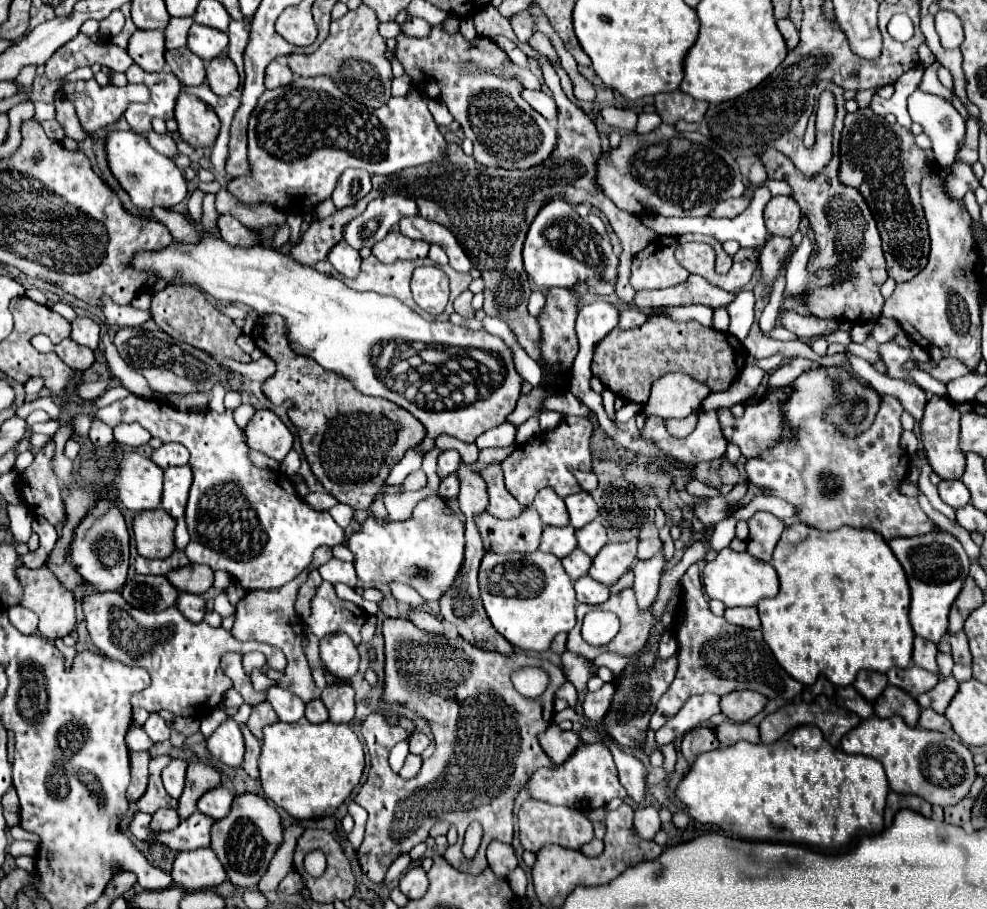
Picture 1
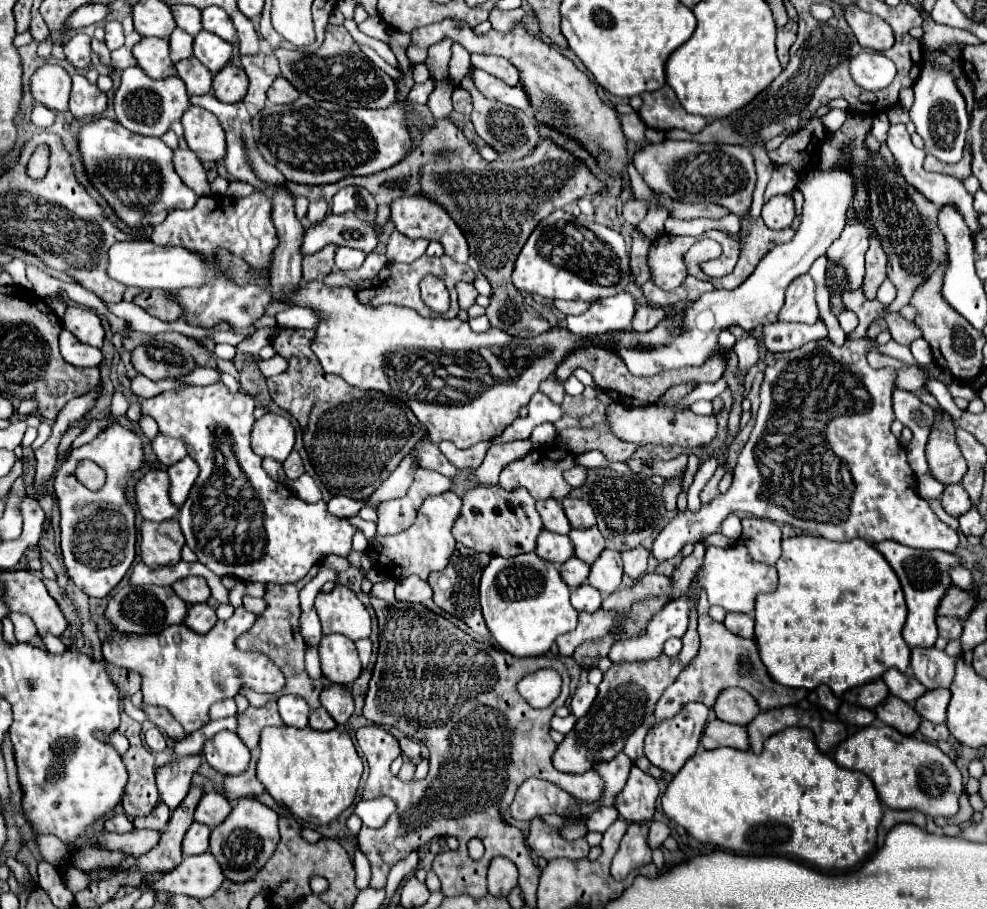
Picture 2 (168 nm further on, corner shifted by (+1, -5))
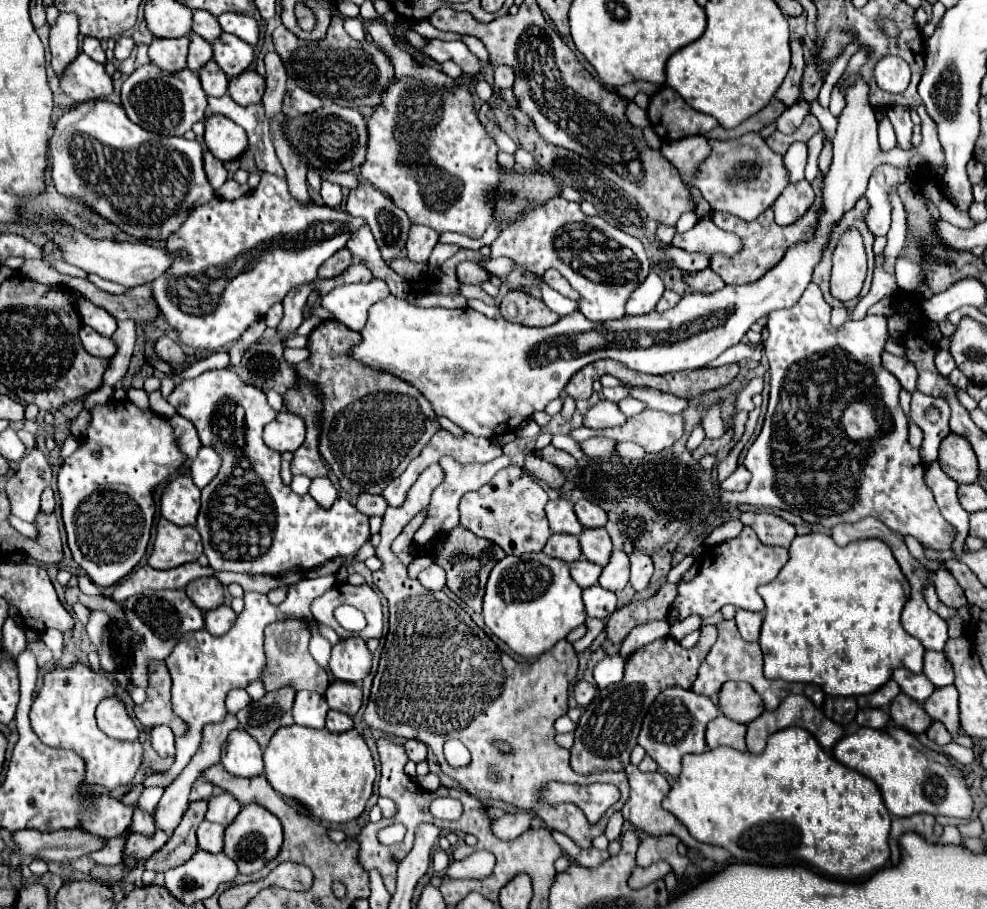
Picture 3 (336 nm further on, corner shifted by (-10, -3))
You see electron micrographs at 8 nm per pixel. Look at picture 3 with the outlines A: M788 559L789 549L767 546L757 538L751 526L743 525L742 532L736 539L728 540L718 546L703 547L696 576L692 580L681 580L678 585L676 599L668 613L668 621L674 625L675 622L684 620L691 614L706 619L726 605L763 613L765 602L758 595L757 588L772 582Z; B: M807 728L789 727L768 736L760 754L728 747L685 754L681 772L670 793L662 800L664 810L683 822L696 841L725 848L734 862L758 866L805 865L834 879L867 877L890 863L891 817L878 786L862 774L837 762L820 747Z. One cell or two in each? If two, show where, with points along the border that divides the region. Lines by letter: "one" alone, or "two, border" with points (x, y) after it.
A: one
B: one

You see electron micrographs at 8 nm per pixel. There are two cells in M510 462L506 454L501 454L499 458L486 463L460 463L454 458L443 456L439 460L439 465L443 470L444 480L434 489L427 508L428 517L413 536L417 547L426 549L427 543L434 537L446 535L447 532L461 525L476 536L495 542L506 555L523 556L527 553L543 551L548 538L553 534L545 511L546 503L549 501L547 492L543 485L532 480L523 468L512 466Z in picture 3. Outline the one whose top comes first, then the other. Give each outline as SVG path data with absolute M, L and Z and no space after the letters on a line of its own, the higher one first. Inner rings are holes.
M501 454L499 458L486 463L460 463L454 458L443 456L439 460L439 465L441 470L443 470L444 480L434 489L427 508L428 517L413 536L413 541L415 541L417 547L426 549L427 543L433 540L434 537L446 535L447 532L459 526L459 503L462 496L466 492L474 491L484 486L484 484L491 482L496 472L510 466L510 462L510 458L506 454Z
M510 465L496 472L491 482L474 491L466 492L462 496L459 503L459 521L461 526L464 526L476 536L487 538L491 542L498 544L506 555L523 556L527 553L537 553L543 551L548 538L553 534L545 511L548 501L547 492L545 492L541 483L539 484L536 480L532 480L524 472L523 468Z

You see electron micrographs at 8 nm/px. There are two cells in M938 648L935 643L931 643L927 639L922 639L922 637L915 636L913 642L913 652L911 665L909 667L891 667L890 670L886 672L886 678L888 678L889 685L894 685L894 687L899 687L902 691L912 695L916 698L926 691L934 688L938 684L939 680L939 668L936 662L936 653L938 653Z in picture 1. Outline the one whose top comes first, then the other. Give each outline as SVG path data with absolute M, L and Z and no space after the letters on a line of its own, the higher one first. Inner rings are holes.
M915 636L911 664L921 667L935 675L939 675L939 668L936 662L936 653L938 652L935 643L931 643L931 641L927 639L922 639L922 637Z
M911 664L905 668L891 667L886 672L886 678L888 678L889 685L899 687L902 691L906 691L916 698L918 695L934 688L940 677Z

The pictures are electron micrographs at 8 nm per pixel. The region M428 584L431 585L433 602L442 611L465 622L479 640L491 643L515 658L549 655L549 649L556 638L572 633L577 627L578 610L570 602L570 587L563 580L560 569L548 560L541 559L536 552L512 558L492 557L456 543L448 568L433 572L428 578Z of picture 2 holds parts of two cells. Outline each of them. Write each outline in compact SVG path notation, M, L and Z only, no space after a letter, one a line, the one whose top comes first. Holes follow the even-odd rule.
M456 543L453 556L449 560L448 568L445 571L433 572L428 578L428 584L431 585L433 602L446 614L455 616L469 626L469 628L477 635L479 640L491 643L494 647L498 647L495 643L493 635L489 633L483 618L480 606L479 586L482 572L489 565L492 556L485 553L475 552L465 545Z
M536 552L519 554L512 558L491 557L489 565L482 572L479 586L480 606L486 627L498 648L515 658L549 655L549 649L556 638L575 631L578 610L570 602L570 593L571 589L563 580L560 569L548 560L541 559Z

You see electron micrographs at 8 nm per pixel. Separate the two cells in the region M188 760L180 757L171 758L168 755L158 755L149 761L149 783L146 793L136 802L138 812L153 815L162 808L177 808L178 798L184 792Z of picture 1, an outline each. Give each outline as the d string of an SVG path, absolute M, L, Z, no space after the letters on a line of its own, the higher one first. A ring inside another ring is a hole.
M158 755L149 761L149 783L146 793L136 802L138 812L153 815L154 812L162 808L177 808L178 800L170 798L169 793L164 788L161 778L161 771L171 761L171 756Z
M180 757L171 758L167 767L161 771L161 778L164 788L169 793L170 798L177 799L182 796L186 782L186 772L188 760Z

